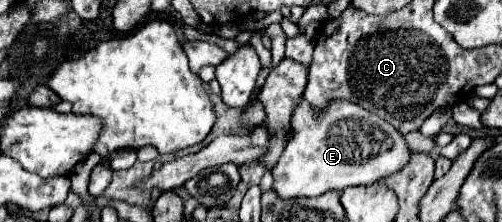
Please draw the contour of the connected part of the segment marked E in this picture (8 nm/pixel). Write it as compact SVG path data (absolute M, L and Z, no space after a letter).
M301 98L297 108L291 114L291 128L293 138L286 145L281 157L271 174L275 178L273 190L285 198L299 198L299 196L319 196L327 190L343 192L349 186L363 186L377 182L397 170L401 170L409 162L409 148L403 142L403 136L399 132L393 132L385 120L379 116L373 116L365 108L357 108L355 104L349 104L347 100L331 102L325 114L315 114L309 104Z

